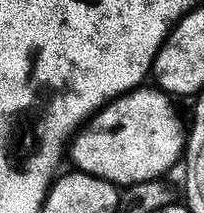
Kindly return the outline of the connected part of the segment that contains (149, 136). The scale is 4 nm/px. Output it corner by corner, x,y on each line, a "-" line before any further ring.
160,88
145,89
131,90
127,94
120,94
112,102
106,102
72,135
73,147
68,147
67,154
73,157
73,162
77,165
74,167
80,173
102,178
118,188
124,188
131,184
160,179
176,162
178,165
187,137
186,131
183,129
183,122
181,126
172,104
169,103
172,102
170,95

